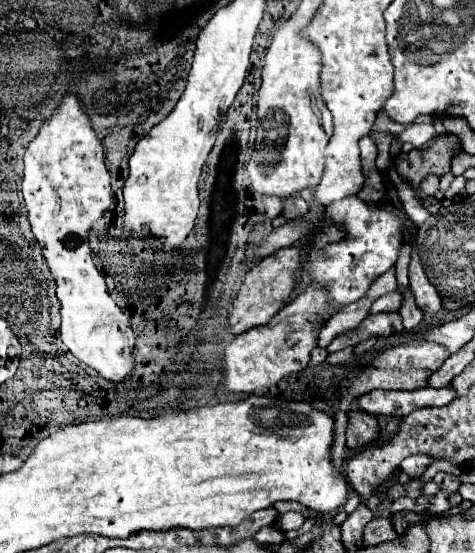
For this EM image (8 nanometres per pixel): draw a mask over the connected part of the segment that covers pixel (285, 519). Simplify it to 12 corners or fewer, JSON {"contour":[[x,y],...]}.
{"contour":[[297,512],[279,516],[281,530],[297,530],[303,526],[305,516]]}

